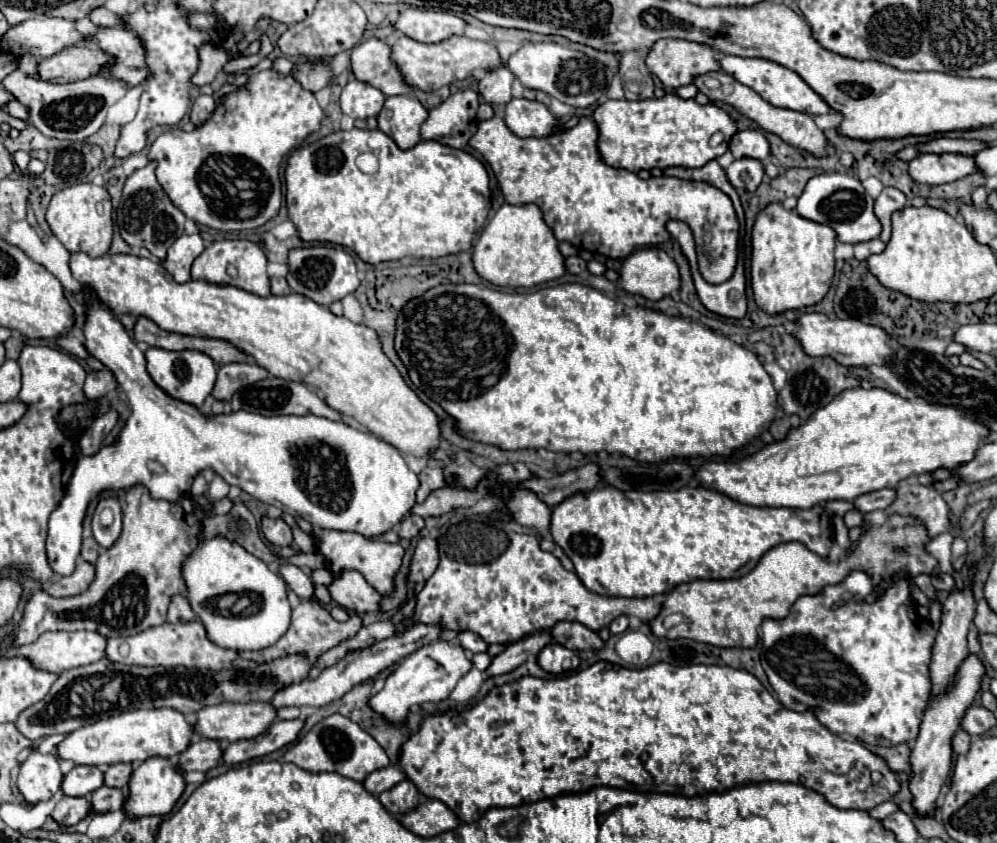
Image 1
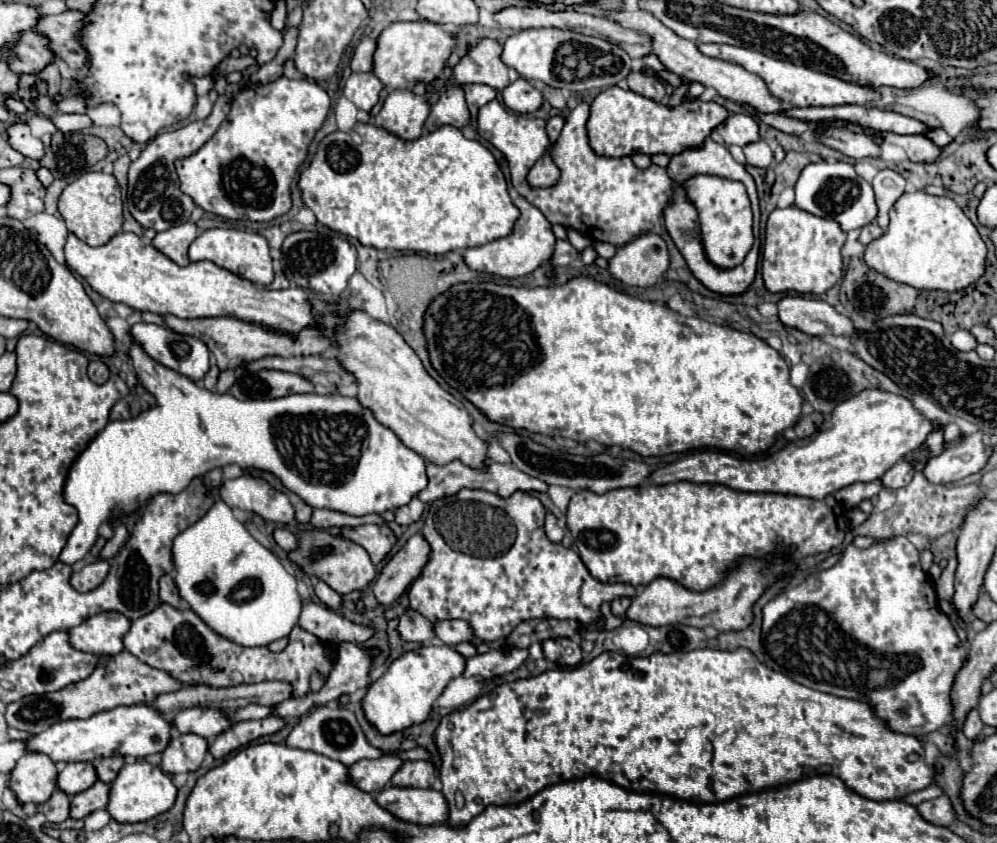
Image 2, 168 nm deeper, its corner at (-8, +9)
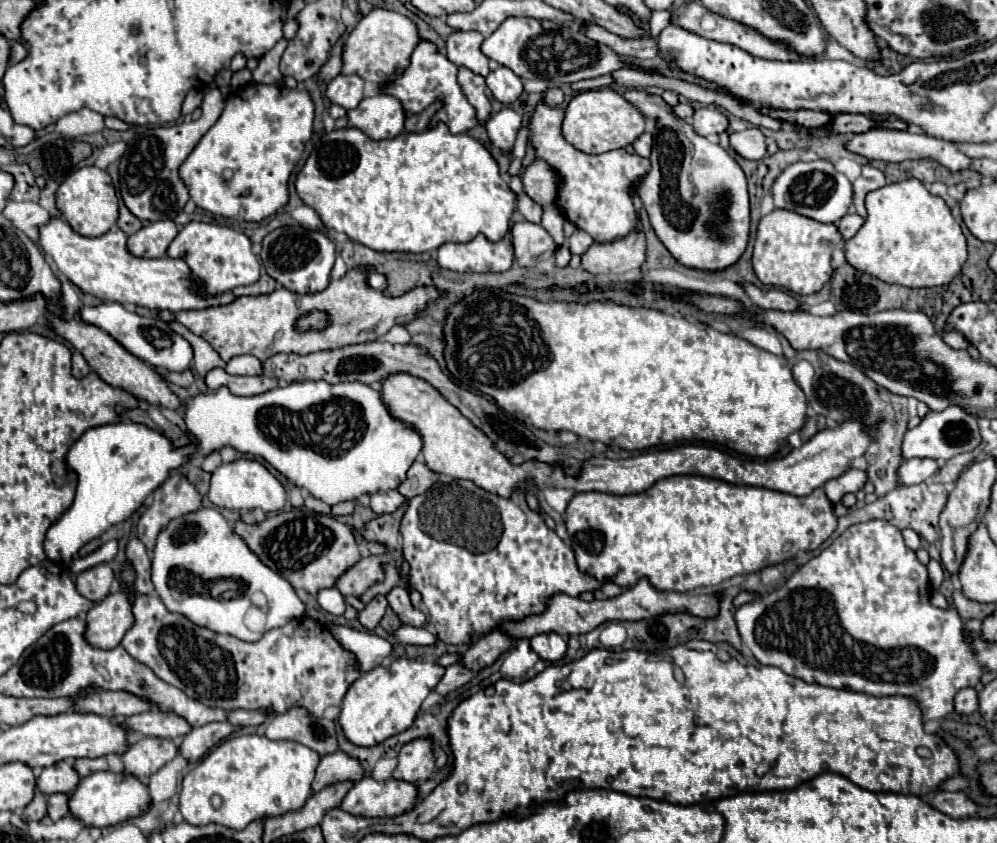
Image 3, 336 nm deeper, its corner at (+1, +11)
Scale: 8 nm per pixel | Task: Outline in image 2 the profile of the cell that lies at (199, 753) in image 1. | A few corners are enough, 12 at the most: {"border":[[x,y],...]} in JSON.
{"border":[[174,734],[162,752],[164,774],[194,772],[208,754],[196,734]]}

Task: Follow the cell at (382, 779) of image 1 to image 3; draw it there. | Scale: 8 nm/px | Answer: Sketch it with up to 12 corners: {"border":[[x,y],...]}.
{"border":[[345,752],[323,756],[313,790],[359,782],[365,768]]}

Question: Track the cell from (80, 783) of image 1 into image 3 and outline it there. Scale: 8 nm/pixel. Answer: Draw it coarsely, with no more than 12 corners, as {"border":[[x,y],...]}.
{"border":[[71,762],[41,772],[37,790],[45,796],[71,794],[81,776]]}

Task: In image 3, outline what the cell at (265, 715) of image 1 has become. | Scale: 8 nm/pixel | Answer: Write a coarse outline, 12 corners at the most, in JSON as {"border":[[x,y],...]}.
{"border":[[161,710],[131,716],[129,732],[169,740],[183,738],[191,724],[183,716]]}

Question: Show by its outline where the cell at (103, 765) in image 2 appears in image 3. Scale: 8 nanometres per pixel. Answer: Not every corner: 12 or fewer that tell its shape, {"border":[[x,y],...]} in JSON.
{"border":[[79,758],[75,770],[81,778],[109,770],[107,758]]}

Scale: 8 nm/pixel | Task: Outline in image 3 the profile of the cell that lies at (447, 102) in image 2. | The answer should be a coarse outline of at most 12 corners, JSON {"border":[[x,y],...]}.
{"border":[[437,98],[421,114],[405,120],[405,130],[423,132],[433,114],[443,106]]}

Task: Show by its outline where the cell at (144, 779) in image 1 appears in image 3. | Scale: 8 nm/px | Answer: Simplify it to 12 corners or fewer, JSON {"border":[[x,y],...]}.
{"border":[[133,774],[81,778],[69,810],[85,826],[115,826],[151,808]]}

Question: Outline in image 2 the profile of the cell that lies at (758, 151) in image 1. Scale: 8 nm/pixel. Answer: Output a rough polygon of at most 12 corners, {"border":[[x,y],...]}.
{"border":[[730,114],[714,128],[724,144],[746,146],[758,140],[750,114]]}

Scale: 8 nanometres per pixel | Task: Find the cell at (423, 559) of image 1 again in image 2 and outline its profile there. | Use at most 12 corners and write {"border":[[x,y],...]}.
{"border":[[412,536],[370,584],[390,606],[422,572],[430,546]]}

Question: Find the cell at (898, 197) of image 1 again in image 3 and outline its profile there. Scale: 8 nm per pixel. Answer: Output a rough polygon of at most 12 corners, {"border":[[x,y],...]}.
{"border":[[863,166],[853,182],[853,204],[859,216],[867,216],[865,196],[887,184],[879,168]]}

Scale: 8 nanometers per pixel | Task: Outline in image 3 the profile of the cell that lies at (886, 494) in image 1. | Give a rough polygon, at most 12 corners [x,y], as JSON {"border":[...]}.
{"border":[[961,408],[929,412],[907,430],[903,460],[945,462],[975,450],[977,418]]}

